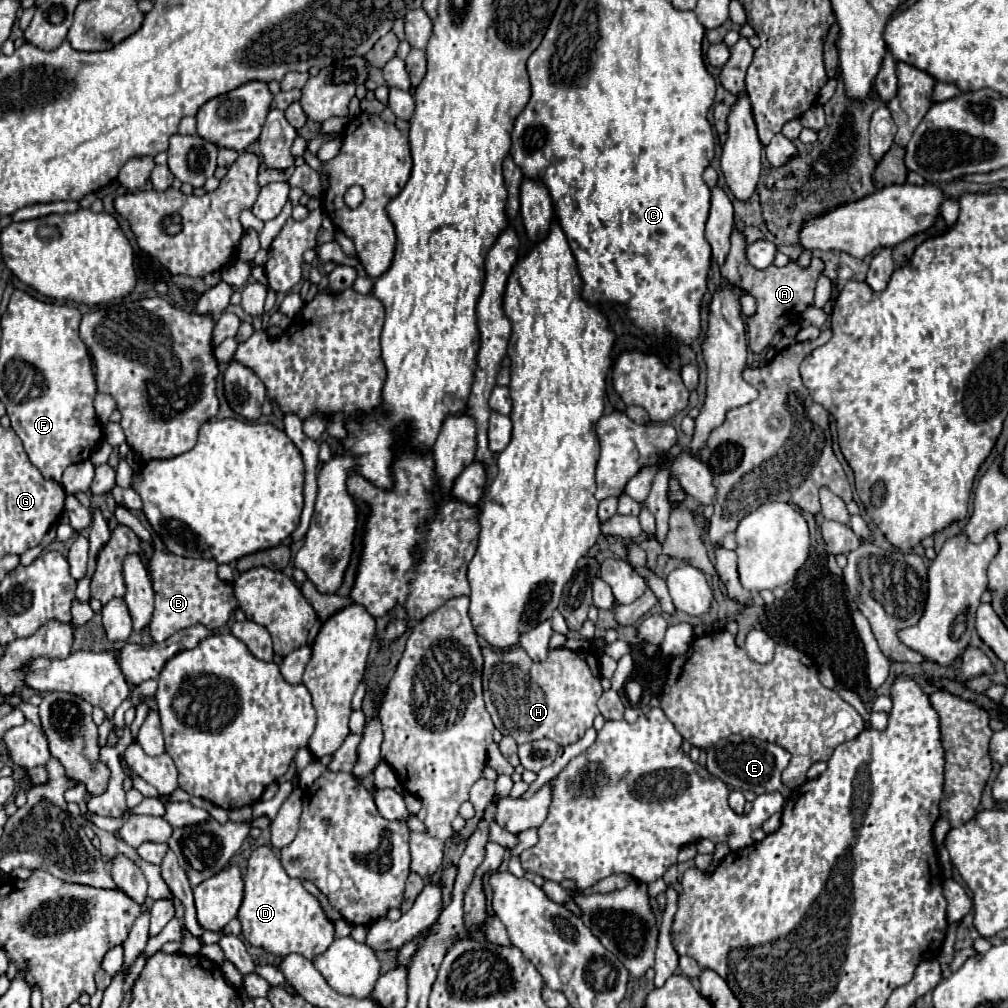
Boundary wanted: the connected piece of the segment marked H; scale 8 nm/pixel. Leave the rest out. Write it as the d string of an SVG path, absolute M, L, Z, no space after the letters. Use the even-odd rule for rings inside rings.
M521 646L509 650L483 648L483 694L487 712L501 734L511 734L519 744L551 738L561 746L577 742L593 724L597 700L603 694L599 660L585 650L549 650L545 662L533 662Z

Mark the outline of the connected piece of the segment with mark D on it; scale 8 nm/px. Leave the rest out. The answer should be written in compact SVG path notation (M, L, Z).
M269 846L253 850L245 870L245 898L239 908L243 936L253 946L261 946L271 954L287 956L297 952L307 960L323 954L335 940L333 922L327 918L319 900L307 892L299 878L291 878Z

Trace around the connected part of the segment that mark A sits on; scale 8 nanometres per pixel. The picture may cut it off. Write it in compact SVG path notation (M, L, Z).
M733 230L731 234L731 252L727 254L727 260L721 268L721 276L727 278L733 286L749 292L757 300L757 310L753 316L747 318L747 332L749 332L749 348L759 354L763 352L773 336L777 332L783 332L783 328L791 322L791 318L799 318L807 306L813 304L813 292L815 282L823 274L825 264L821 258L811 258L811 264L807 268L799 266L797 260L789 260L787 266L767 266L765 270L757 270L747 262L745 249L746 239L741 232Z

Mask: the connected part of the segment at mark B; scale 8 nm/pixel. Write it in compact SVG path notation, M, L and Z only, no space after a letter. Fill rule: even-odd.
M153 552L147 568L155 590L155 610L147 630L155 642L163 642L177 630L189 628L193 624L203 624L217 630L225 626L231 614L239 608L233 586L219 580L215 560L193 560L169 552Z

